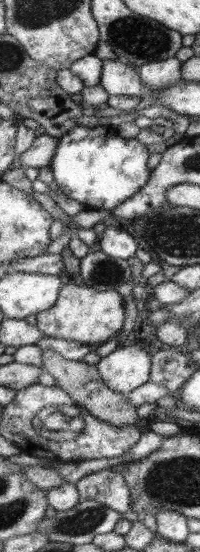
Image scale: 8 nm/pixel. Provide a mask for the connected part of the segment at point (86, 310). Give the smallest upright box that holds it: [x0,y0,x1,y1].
[31,283,125,344]

